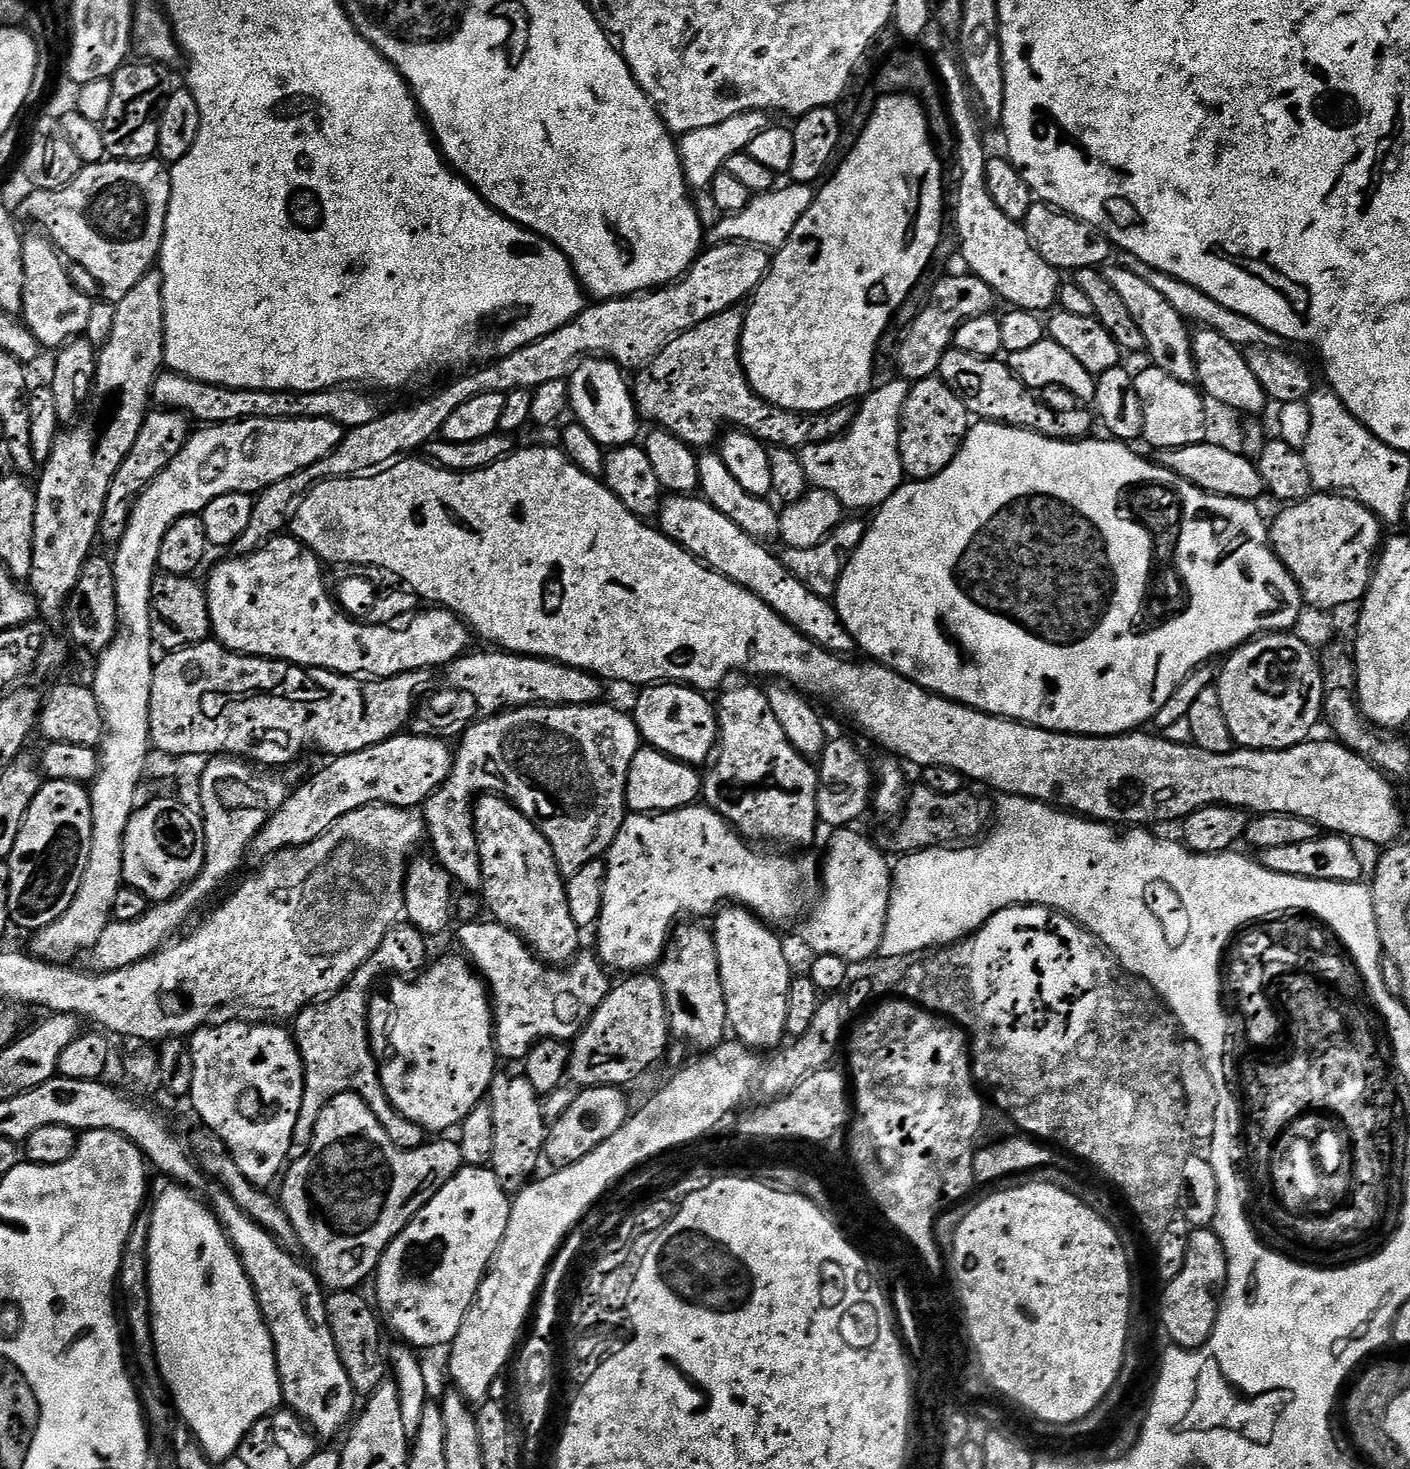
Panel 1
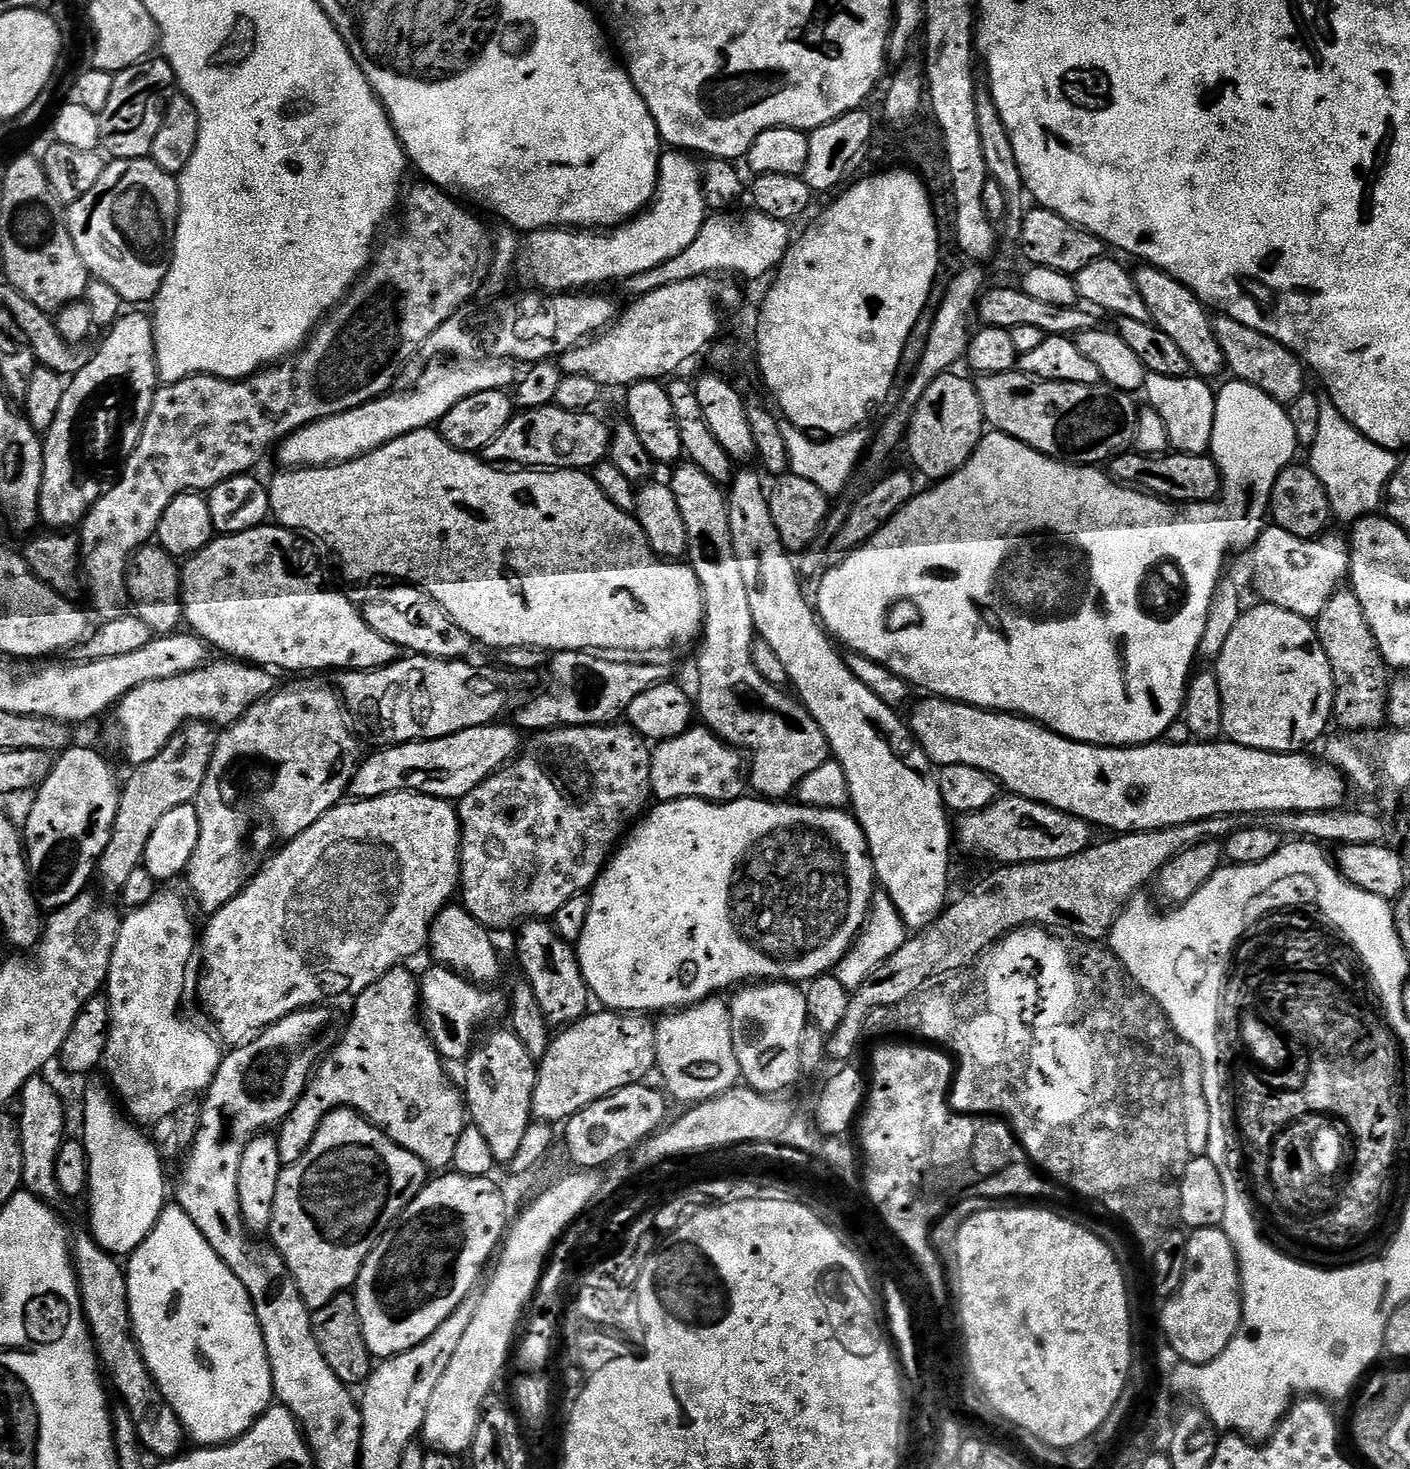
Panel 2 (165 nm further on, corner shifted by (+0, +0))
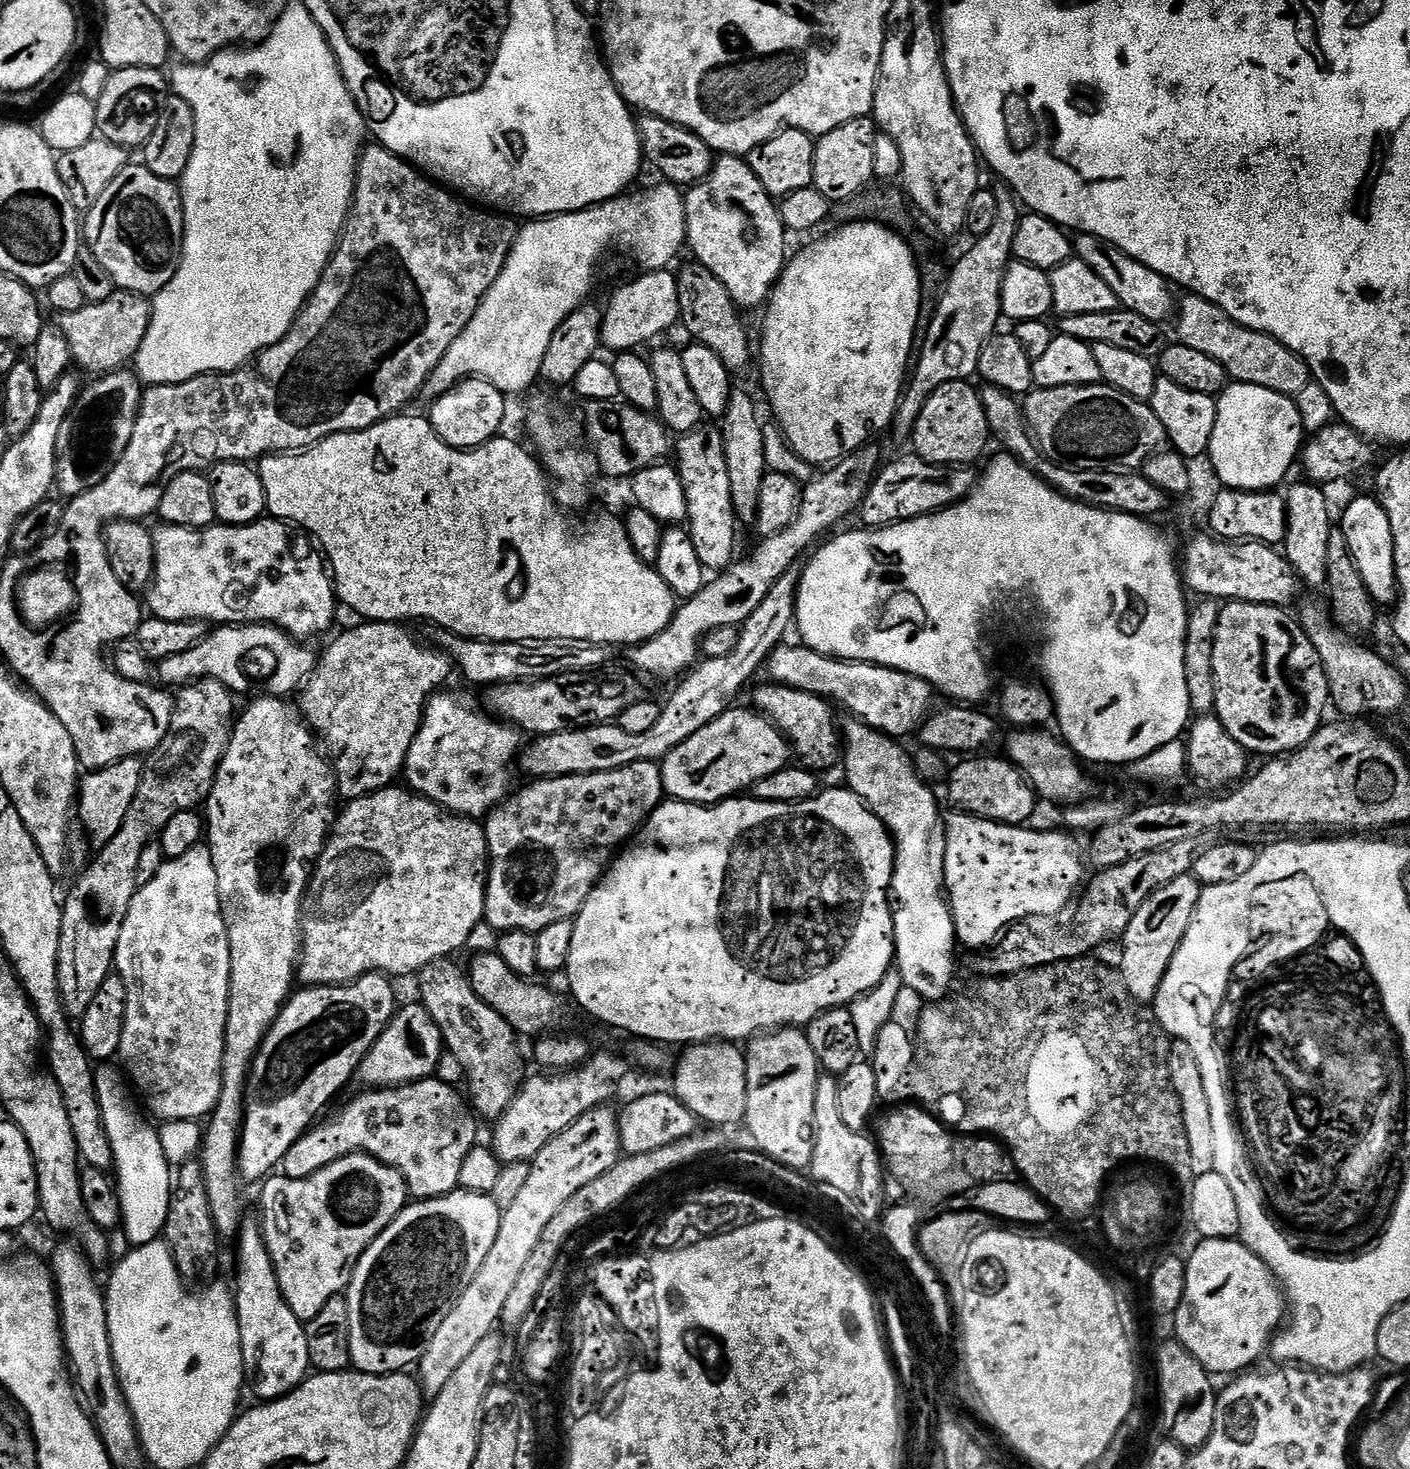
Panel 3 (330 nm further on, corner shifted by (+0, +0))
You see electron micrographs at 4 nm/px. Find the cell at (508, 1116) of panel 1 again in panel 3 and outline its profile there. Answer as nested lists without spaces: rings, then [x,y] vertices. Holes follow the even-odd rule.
[[[445,958],[421,970],[418,974],[419,999],[442,1029],[447,1051],[456,1056],[458,1062],[462,1062],[468,1084],[467,1095],[475,1115],[480,1118],[485,1116],[489,1122],[495,1122],[516,1100],[526,1080],[524,1060],[516,1045],[518,1033],[508,1025],[506,1018],[502,1018],[502,1014],[478,998],[469,973],[452,963],[456,962]]]

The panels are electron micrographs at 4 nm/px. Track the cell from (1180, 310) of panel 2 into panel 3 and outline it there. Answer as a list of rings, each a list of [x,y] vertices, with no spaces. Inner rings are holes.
[[[1077,235],[1074,240],[1075,255],[1102,281],[1105,289],[1109,293],[1116,295],[1116,300],[1121,309],[1138,314],[1149,323],[1160,326],[1168,315],[1173,315],[1177,307],[1177,297],[1172,297],[1173,285],[1162,274],[1150,270],[1142,262],[1130,258],[1119,248],[1112,247],[1105,240],[1100,240],[1097,236]]]

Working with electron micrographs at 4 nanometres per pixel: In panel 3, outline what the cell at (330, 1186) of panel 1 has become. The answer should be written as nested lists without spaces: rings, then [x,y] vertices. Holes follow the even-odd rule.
[[[355,1152],[335,1160],[305,1180],[291,1180],[283,1174],[276,1175],[265,1179],[262,1184],[264,1197],[260,1204],[264,1207],[264,1241],[270,1250],[278,1282],[290,1310],[294,1310],[300,1320],[307,1322],[314,1319],[326,1302],[341,1295],[351,1284],[352,1274],[364,1251],[396,1221],[397,1214],[409,1203],[408,1183],[401,1172],[367,1156],[365,1152]]]

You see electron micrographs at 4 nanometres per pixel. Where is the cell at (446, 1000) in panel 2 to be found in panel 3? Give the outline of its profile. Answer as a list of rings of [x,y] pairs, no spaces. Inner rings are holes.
[[[423,1003],[408,1004],[399,1009],[384,1033],[374,1042],[367,1058],[356,1069],[355,1079],[361,1080],[368,1090],[399,1088],[416,1080],[427,1080],[436,1076],[436,1068],[446,1054],[444,1033]]]

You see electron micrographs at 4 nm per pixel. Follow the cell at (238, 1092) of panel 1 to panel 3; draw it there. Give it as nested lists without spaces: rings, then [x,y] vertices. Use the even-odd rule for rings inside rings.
[[[245,1219],[240,1240],[240,1265],[236,1268],[236,1317],[240,1327],[240,1345],[244,1371],[250,1381],[250,1392],[260,1402],[280,1400],[299,1388],[310,1375],[310,1346],[305,1321],[290,1310],[274,1270],[270,1250],[264,1241],[259,1219]]]

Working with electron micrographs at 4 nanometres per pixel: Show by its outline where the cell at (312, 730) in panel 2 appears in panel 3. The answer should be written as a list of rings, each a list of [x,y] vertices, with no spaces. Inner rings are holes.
[[[360,622],[357,628],[342,633],[324,656],[322,652],[311,679],[299,693],[298,708],[308,727],[332,747],[336,791],[345,801],[369,796],[397,783],[396,775],[405,771],[410,748],[424,721],[424,705],[439,689],[436,687],[454,672],[453,661],[443,651],[427,643],[419,644],[404,628],[407,627],[396,622]]]

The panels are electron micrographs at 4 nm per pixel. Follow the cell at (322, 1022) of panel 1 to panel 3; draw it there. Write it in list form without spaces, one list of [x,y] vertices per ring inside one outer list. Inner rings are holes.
[[[438,1078],[416,1080],[412,1084],[402,1084],[399,1088],[378,1088],[365,1091],[345,1112],[337,1114],[333,1120],[317,1123],[315,1127],[304,1133],[293,1148],[286,1154],[282,1165],[283,1175],[291,1180],[305,1180],[312,1174],[318,1174],[335,1160],[341,1160],[355,1152],[365,1152],[386,1166],[398,1170],[408,1183],[408,1195],[421,1200],[437,1200],[439,1196],[448,1196],[460,1188],[462,1164],[470,1150],[476,1147],[477,1117],[470,1107],[469,1101],[456,1093],[451,1084],[443,1084]]]

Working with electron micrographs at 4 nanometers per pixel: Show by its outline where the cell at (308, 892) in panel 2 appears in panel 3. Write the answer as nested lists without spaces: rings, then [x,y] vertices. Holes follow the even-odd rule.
[[[400,786],[383,788],[380,792],[369,796],[347,801],[333,823],[320,859],[314,865],[312,878],[308,885],[308,895],[304,898],[307,919],[302,924],[302,963],[298,968],[298,976],[301,981],[304,980],[305,985],[351,984],[353,980],[369,974],[387,974],[392,978],[408,976],[411,972],[412,975],[419,974],[424,968],[445,958],[455,957],[455,952],[475,934],[476,927],[485,923],[484,908],[488,902],[486,889],[490,875],[490,857],[484,824],[479,819],[470,816],[455,815],[425,796],[401,788]]]

